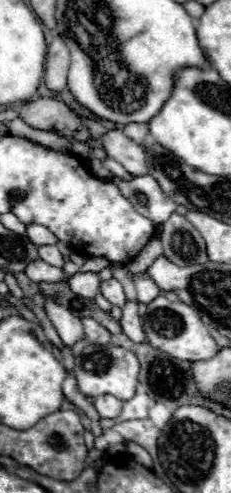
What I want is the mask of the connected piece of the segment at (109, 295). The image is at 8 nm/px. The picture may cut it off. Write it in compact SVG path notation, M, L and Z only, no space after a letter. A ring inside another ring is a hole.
M116 279L102 281L100 291L102 291L102 295L104 295L104 297L106 297L106 299L108 299L112 305L124 307L124 303L126 303L126 295L124 295L124 289L122 289L120 281L116 281Z

